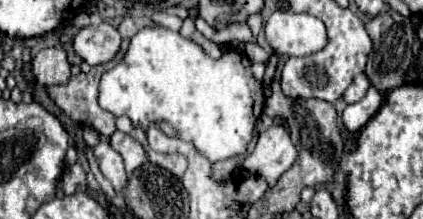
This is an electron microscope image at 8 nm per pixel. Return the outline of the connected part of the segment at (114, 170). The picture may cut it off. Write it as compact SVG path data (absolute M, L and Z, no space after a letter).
M108 143L96 145L94 147L94 157L98 161L98 167L100 167L102 175L112 183L114 191L120 193L126 187L126 173L124 173L122 157Z

